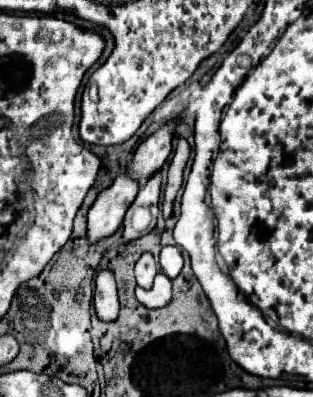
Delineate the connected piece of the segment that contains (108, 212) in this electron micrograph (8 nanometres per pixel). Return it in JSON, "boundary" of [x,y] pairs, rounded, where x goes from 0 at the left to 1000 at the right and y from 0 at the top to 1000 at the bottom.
{"boundary":[[[387,436],[348,476],[316,486],[310,506],[278,537],[284,617],[304,617],[323,602],[342,602],[380,582],[412,516],[431,506],[438,481],[438,456],[419,456],[419,446]]]}

